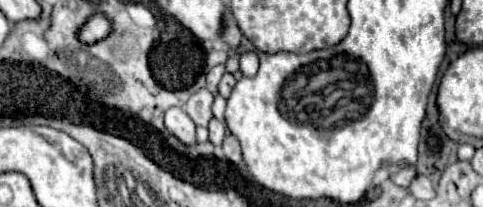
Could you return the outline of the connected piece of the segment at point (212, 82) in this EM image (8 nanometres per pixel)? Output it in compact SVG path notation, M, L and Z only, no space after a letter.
M219 64L219 66L211 68L211 70L209 70L209 74L207 74L207 90L211 90L213 94L217 92L217 84L219 84L219 80L221 80L223 72L225 72L225 66L223 66L223 64Z

